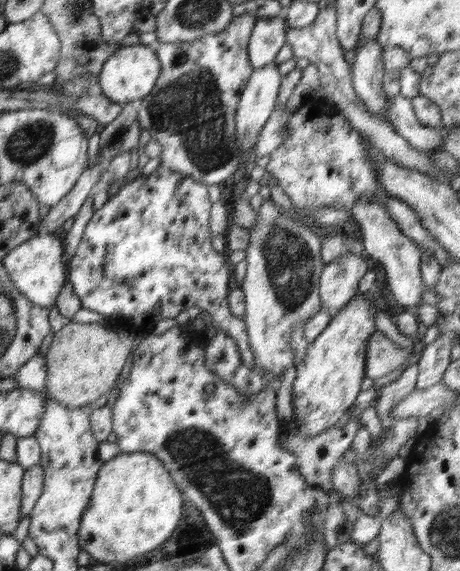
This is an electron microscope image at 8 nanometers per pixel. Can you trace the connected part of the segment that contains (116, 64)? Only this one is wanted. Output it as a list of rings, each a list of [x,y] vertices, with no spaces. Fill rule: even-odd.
[[[138,44],[134,46],[117,46],[115,52],[108,57],[99,73],[100,93],[110,101],[126,104],[129,101],[141,100],[154,87],[161,72],[161,65],[154,46]]]

